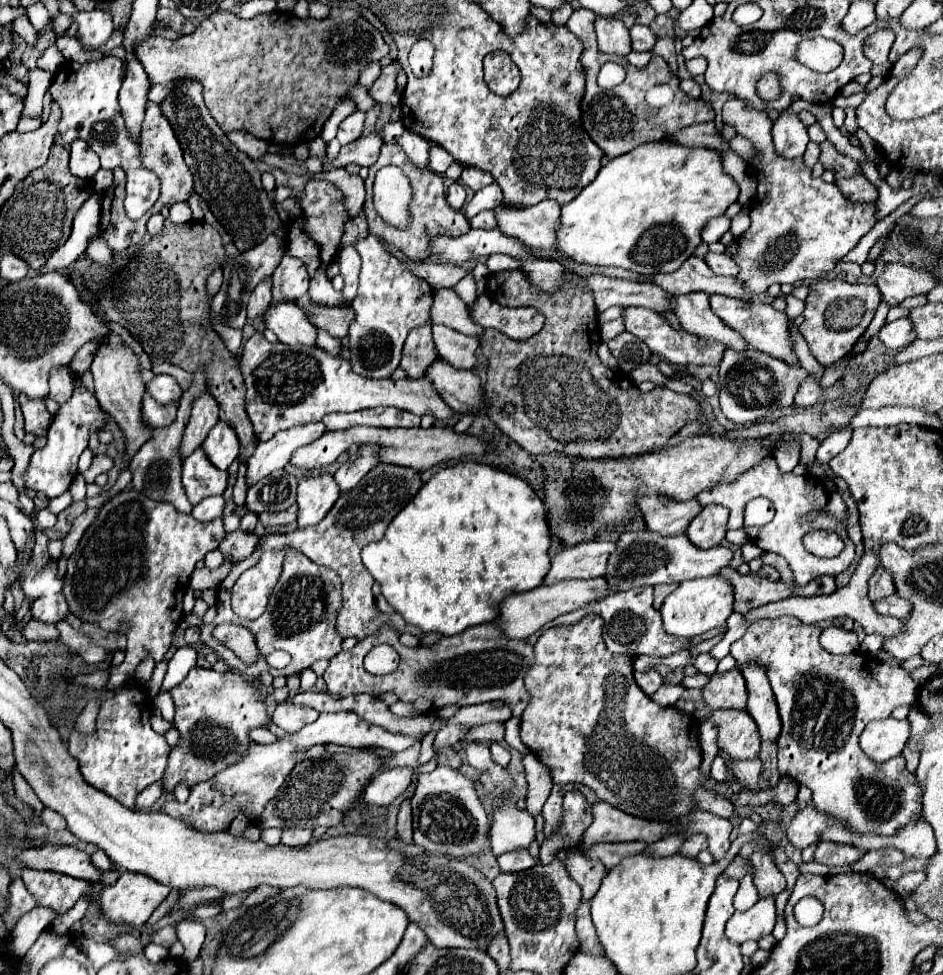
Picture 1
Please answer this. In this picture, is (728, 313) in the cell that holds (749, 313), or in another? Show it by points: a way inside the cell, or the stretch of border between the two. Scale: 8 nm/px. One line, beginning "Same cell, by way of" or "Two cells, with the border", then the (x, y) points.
Same cell, by way of (738, 314)

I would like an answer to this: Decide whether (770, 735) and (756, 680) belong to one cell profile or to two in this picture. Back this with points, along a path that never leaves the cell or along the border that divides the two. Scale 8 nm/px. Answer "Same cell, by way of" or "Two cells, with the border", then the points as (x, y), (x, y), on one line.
Same cell, by way of (763, 699)

